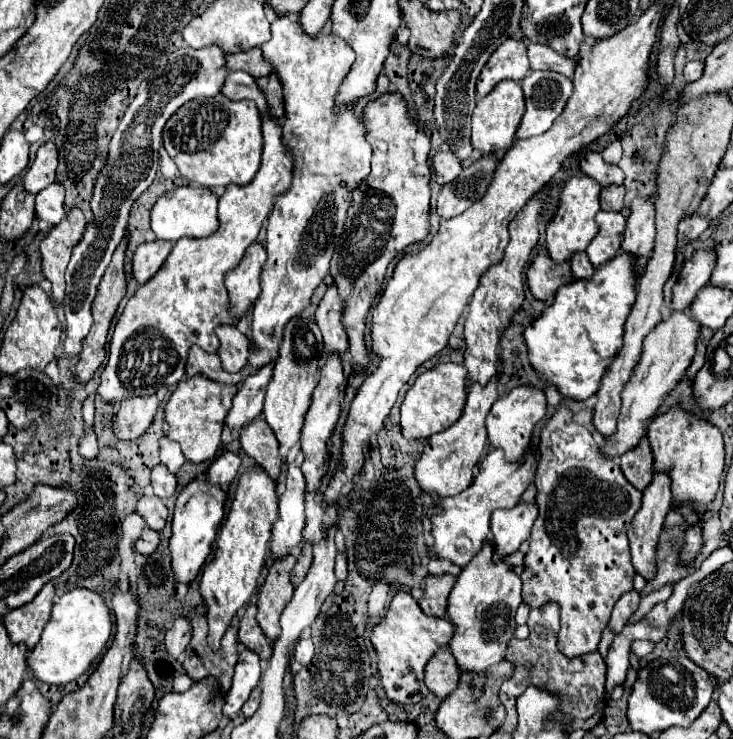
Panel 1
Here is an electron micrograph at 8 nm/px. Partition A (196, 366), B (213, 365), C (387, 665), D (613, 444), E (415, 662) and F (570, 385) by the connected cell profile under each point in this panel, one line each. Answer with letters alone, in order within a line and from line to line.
A B
C E
D
F

